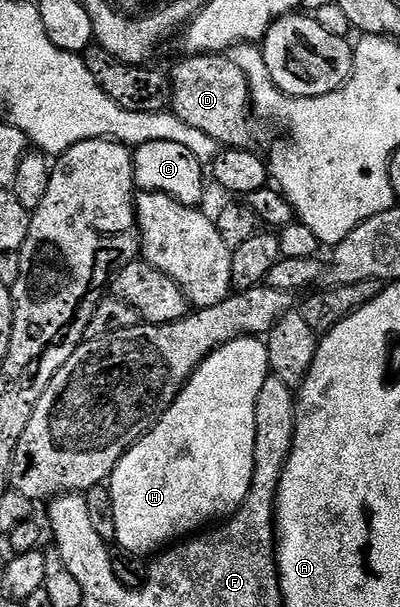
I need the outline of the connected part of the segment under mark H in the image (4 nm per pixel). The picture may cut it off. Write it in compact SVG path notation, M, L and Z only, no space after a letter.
M263 338L224 343L201 361L156 426L120 458L106 488L112 497L117 530L114 543L121 552L148 557L236 514L254 477L254 401L269 374L268 344Z

